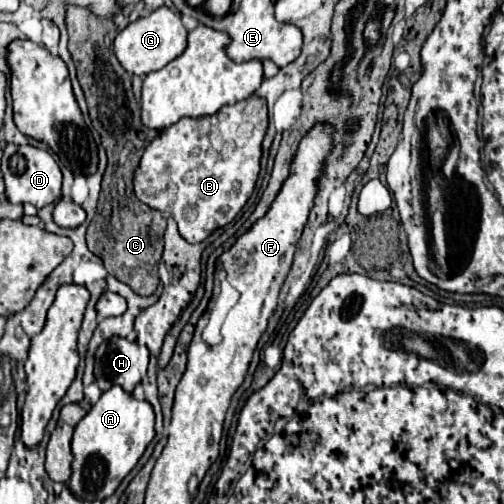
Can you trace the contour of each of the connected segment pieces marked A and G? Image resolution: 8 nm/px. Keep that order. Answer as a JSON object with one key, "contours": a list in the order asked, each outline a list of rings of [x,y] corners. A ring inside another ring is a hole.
{"contours":[[[[120,386],[102,392],[100,400],[78,422],[72,438],[72,476],[70,490],[84,500],[106,500],[116,492],[122,478],[136,466],[146,446],[154,438],[154,410],[144,400],[136,400]]],[[[162,6],[162,8],[154,10],[152,14],[128,24],[114,40],[114,54],[126,72],[146,76],[154,70],[164,68],[174,58],[178,58],[186,48],[186,36],[188,36],[188,32],[186,32],[180,16],[174,14],[170,8]]]]}

